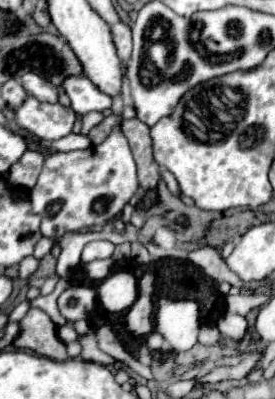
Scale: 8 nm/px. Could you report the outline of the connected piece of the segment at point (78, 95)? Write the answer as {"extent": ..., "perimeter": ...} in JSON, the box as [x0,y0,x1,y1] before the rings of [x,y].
{"extent":[64,77,112,115],"perimeter":[[[88,77],[66,79],[64,89],[72,99],[72,107],[84,107],[84,115],[90,111],[104,111],[112,107],[112,97],[102,93]]]}

